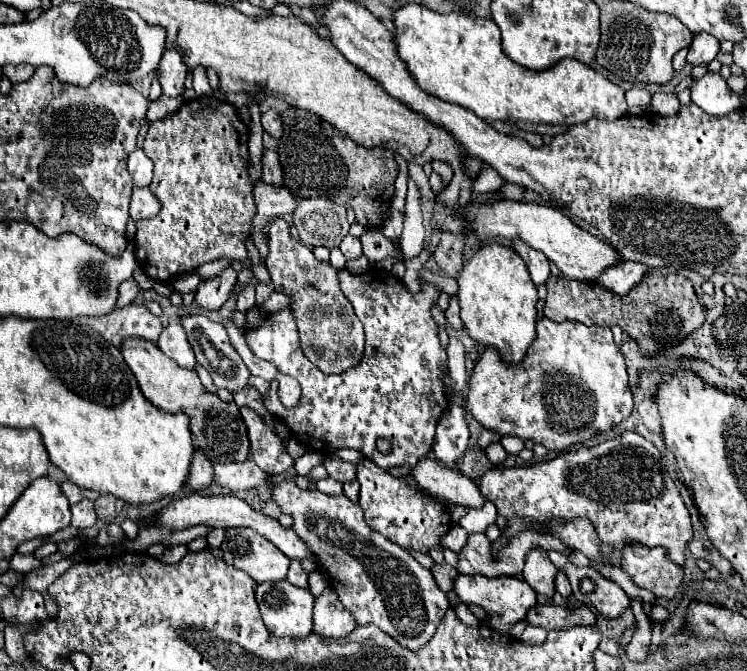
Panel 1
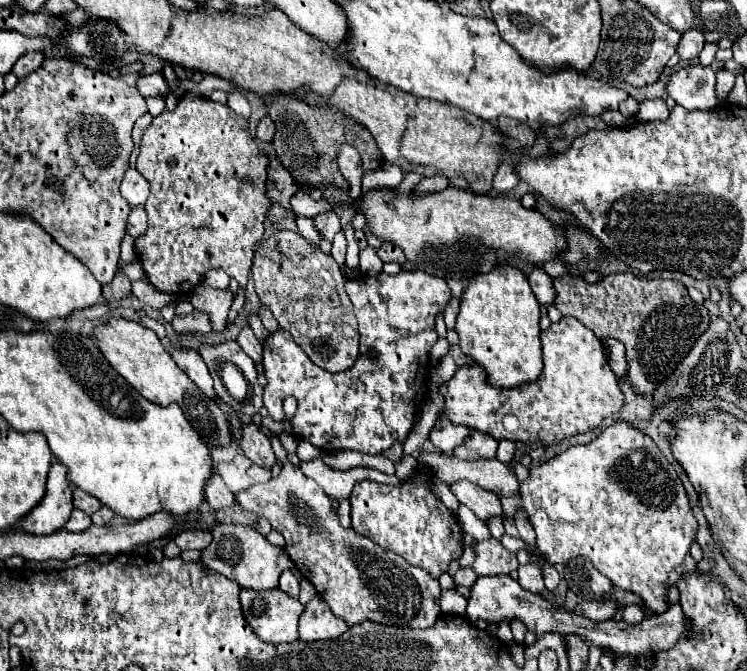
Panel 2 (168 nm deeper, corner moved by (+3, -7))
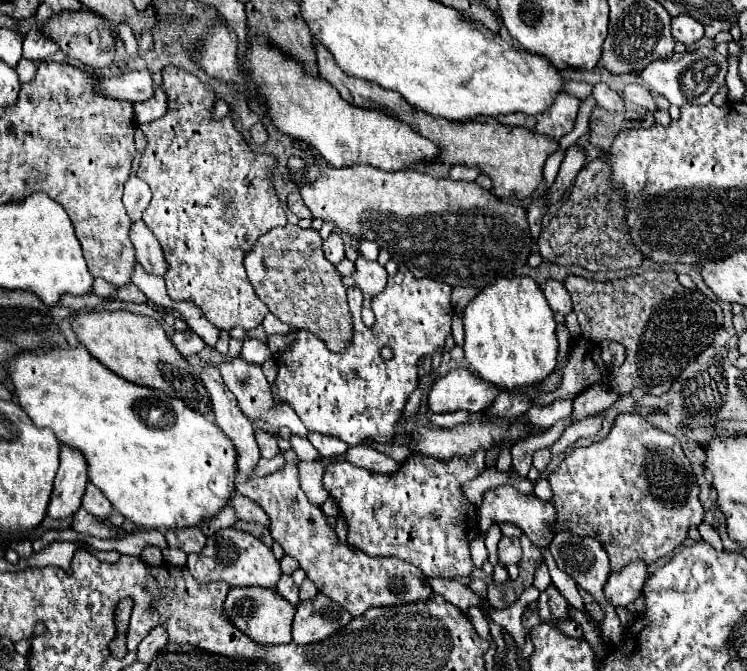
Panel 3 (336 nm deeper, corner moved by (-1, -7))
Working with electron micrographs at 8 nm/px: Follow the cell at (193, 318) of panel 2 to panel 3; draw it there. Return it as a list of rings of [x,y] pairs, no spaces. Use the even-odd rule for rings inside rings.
[[[192,330],[174,332],[172,334],[172,342],[174,342],[174,346],[180,350],[180,354],[184,358],[190,358],[192,354],[198,354],[204,348],[204,340],[196,332],[192,332]]]

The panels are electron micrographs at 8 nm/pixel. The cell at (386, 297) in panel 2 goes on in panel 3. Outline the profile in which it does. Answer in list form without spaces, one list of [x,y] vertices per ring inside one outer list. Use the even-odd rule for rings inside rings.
[[[398,268],[394,276],[388,276],[388,284],[384,292],[372,298],[374,326],[368,328],[362,322],[362,292],[350,288],[348,290],[348,308],[352,314],[352,344],[344,352],[328,352],[328,346],[312,332],[296,332],[294,344],[278,358],[278,376],[272,384],[274,398],[280,402],[288,402],[304,426],[310,432],[320,432],[326,436],[334,436],[348,446],[358,446],[364,440],[376,440],[380,444],[390,444],[396,432],[396,422],[402,416],[408,396],[418,388],[418,360],[434,356],[436,350],[444,348],[444,342],[450,334],[452,324],[452,304],[450,304],[452,286],[428,278],[414,278],[406,268]],[[390,346],[394,350],[392,360],[382,360],[380,350]]]

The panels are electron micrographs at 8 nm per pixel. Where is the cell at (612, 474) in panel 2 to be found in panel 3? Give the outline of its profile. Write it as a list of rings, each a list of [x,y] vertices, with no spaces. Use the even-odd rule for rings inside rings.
[[[620,414],[610,434],[586,448],[574,452],[548,478],[554,498],[550,500],[558,510],[556,530],[568,528],[578,536],[594,536],[602,542],[610,556],[612,570],[620,570],[630,560],[644,560],[646,564],[670,556],[688,536],[688,526],[698,526],[704,518],[704,506],[698,498],[700,486],[692,472],[690,460],[682,452],[680,440],[648,424],[638,414]]]

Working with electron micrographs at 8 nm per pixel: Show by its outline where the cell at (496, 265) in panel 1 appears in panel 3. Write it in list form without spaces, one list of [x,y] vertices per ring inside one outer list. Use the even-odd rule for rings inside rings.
[[[530,276],[516,278],[500,278],[492,286],[486,286],[478,292],[478,296],[464,310],[464,352],[470,368],[488,384],[514,390],[540,384],[546,376],[550,376],[556,368],[558,356],[558,338],[556,338],[556,322],[554,314],[546,302],[544,292]]]

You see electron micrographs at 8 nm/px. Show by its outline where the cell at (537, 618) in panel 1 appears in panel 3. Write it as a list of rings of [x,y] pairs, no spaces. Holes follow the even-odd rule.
[[[632,560],[632,564],[624,566],[620,572],[610,572],[604,594],[614,606],[628,606],[640,596],[646,578],[648,566],[640,564],[640,560]]]

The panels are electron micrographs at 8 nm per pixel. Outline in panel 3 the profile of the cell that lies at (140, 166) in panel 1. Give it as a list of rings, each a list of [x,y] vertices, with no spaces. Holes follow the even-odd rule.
[[[130,176],[128,178],[122,202],[124,202],[124,208],[126,208],[126,212],[128,212],[132,222],[142,218],[142,212],[150,204],[150,196],[152,194],[150,194],[150,188],[148,188],[146,182],[142,182],[138,176]]]

